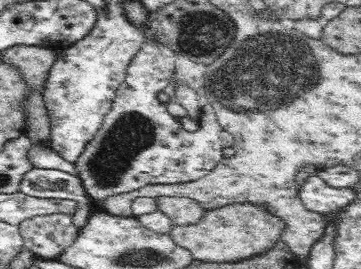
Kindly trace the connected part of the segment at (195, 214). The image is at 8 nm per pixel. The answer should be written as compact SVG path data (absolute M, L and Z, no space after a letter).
M162 196L156 199L156 208L170 218L173 225L187 226L198 223L205 210L194 200L182 197Z

